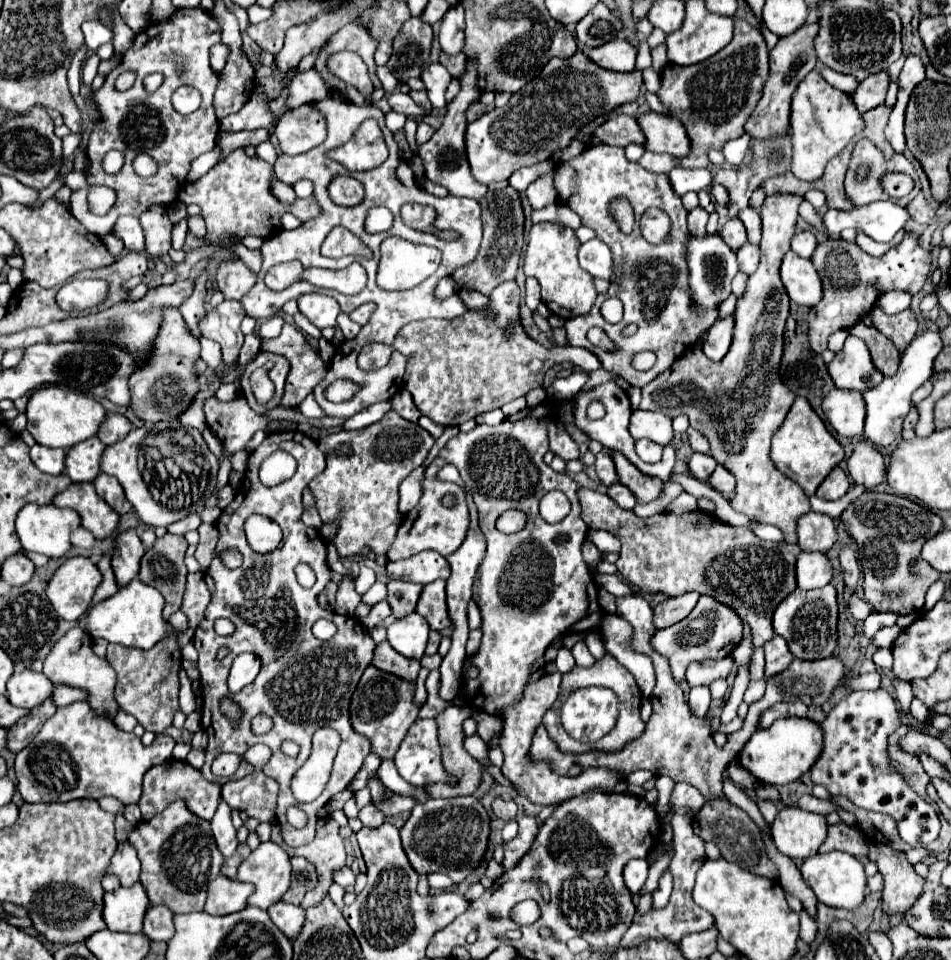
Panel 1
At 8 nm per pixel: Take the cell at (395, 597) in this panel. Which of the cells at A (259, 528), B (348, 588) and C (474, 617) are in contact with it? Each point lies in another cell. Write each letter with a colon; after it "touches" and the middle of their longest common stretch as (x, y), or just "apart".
A: apart
B: apart
C: apart

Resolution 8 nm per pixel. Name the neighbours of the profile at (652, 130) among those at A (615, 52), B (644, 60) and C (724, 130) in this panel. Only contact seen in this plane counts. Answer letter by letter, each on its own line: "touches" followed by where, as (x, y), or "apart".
A: apart
B: apart
C: touches (686, 135)

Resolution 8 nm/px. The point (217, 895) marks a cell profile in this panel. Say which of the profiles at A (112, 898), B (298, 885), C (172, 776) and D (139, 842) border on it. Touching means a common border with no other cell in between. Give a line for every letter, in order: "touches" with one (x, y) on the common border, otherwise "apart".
A: apart
B: apart
C: apart
D: touches (206, 892)

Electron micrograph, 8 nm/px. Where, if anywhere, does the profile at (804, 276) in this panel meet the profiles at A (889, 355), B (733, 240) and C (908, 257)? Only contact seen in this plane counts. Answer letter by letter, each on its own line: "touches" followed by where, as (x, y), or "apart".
A: apart
B: apart
C: touches (820, 281)

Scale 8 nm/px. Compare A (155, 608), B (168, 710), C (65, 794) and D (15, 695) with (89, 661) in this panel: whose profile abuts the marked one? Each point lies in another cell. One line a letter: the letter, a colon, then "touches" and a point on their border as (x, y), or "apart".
A: touches (86, 630)
B: touches (115, 682)
C: touches (97, 711)
D: touches (47, 677)

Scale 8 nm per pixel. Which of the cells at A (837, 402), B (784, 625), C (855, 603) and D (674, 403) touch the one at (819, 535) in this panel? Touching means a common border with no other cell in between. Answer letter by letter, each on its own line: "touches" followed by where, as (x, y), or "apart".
A: apart
B: apart
C: apart
D: touches (795, 525)

